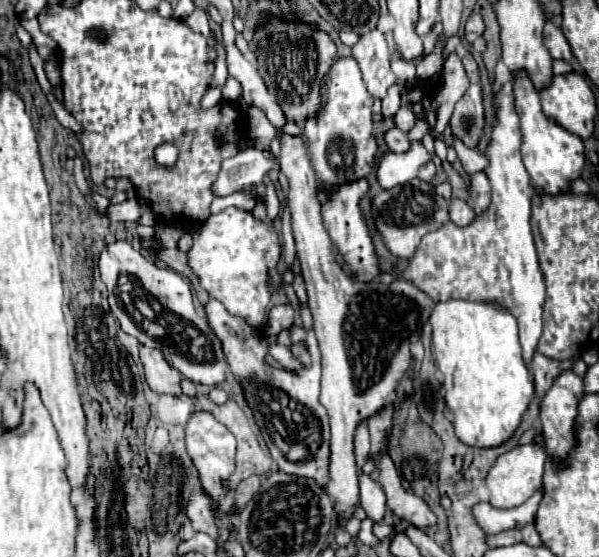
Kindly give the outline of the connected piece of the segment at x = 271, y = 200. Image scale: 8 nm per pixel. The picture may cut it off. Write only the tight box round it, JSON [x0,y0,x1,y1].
[263,176,279,222]

